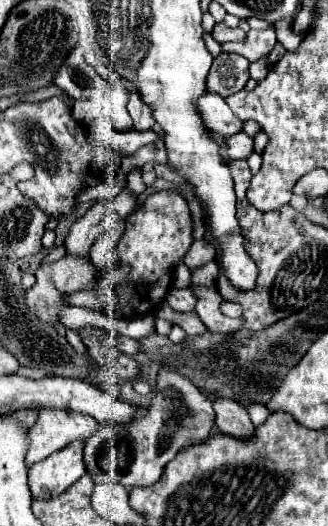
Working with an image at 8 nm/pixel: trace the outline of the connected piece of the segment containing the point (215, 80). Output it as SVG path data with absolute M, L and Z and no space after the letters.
M228 52L218 54L208 72L206 88L210 92L222 94L224 98L242 90L246 78L250 78L248 66L250 62L240 54L228 54Z

